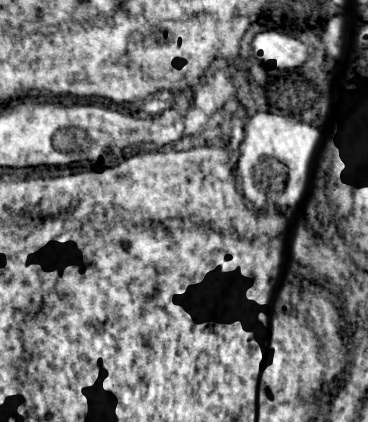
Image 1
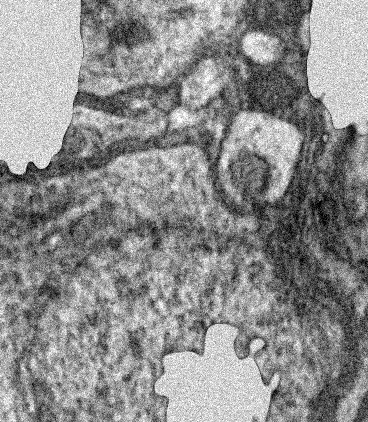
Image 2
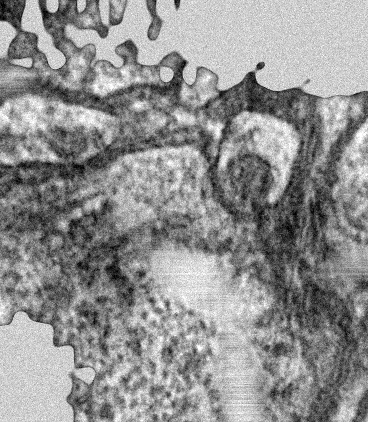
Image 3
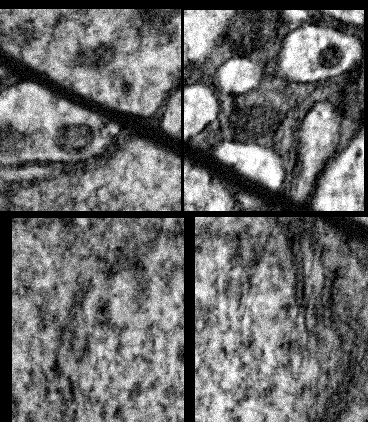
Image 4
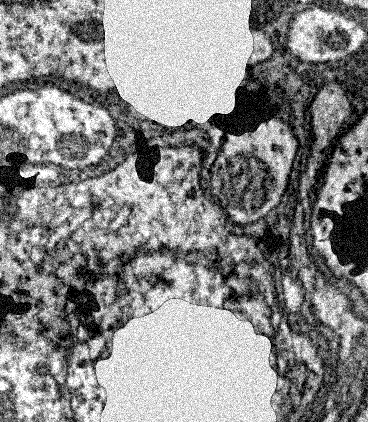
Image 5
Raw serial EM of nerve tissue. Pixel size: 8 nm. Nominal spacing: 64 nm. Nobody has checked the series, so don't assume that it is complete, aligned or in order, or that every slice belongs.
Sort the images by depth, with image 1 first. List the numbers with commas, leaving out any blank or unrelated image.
1, 2, 3, 4, 5

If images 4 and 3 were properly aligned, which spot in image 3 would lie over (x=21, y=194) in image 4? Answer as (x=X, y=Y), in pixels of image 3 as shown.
(x=20, y=195)

